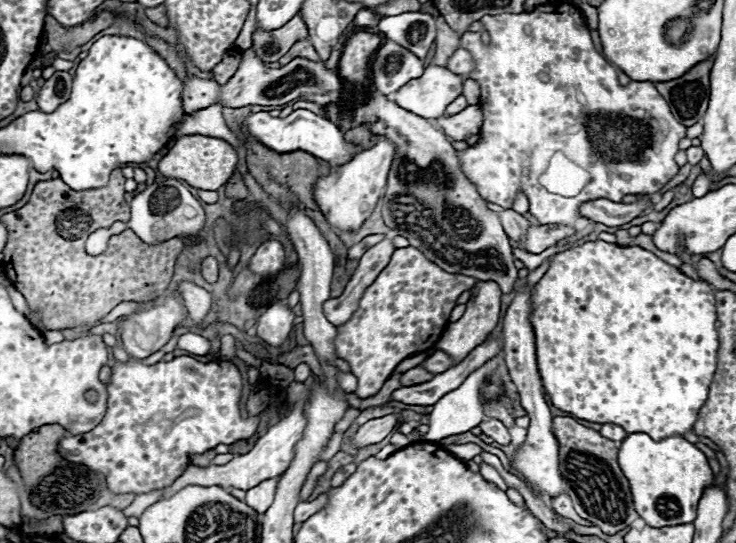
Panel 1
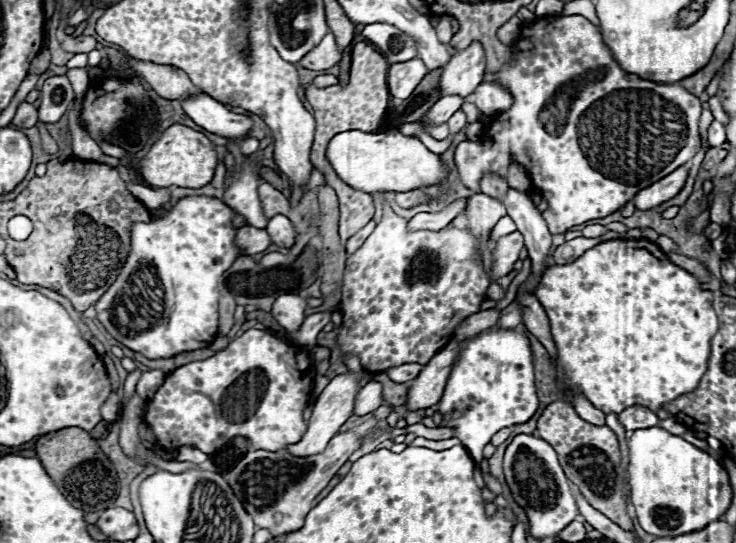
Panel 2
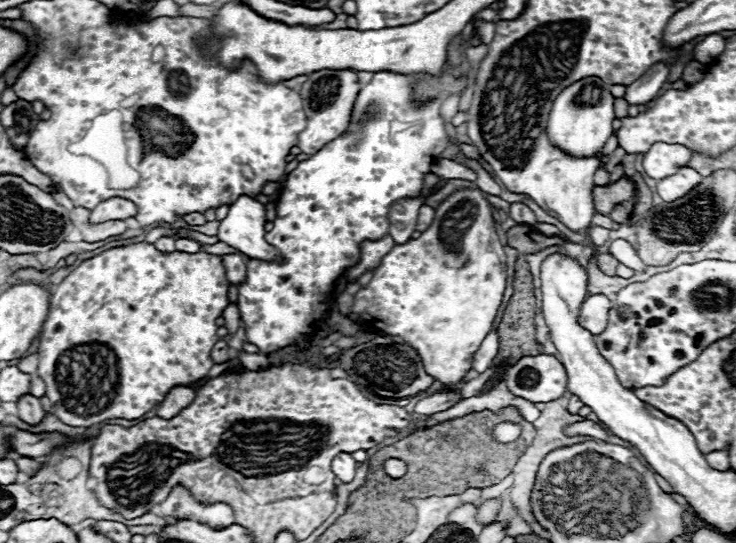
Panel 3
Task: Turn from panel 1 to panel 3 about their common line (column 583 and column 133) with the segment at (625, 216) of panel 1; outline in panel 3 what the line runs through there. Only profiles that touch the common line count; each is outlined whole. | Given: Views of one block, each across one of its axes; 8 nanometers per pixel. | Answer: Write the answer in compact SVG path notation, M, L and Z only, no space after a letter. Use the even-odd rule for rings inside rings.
M110 198L98 204L90 212L90 224L100 224L106 220L126 220L136 214L136 206L124 198Z

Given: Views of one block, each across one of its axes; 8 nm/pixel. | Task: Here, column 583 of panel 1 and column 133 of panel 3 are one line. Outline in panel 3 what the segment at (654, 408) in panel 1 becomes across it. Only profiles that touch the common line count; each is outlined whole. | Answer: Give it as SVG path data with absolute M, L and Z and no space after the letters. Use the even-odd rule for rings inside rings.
M140 242L140 244L112 248L112 250L106 250L106 252L98 254L90 260L84 260L58 286L54 286L54 292L52 292L52 298L50 298L50 312L48 312L48 318L46 318L46 322L42 326L42 332L40 332L38 376L46 382L46 396L54 404L52 414L58 416L64 424L84 426L84 428L88 428L92 424L98 424L98 422L104 422L104 420L110 420L110 418L136 420L136 418L144 416L146 412L150 412L154 406L158 406L166 398L166 394L170 392L172 386L176 386L176 384L188 386L188 384L194 384L200 378L204 378L208 374L208 370L212 368L212 364L214 364L210 360L210 350L220 340L216 336L216 330L218 330L216 318L222 316L224 308L228 306L228 286L230 286L230 282L226 280L226 270L222 266L222 258L214 256L214 254L206 254L206 252L162 254L152 244Z

